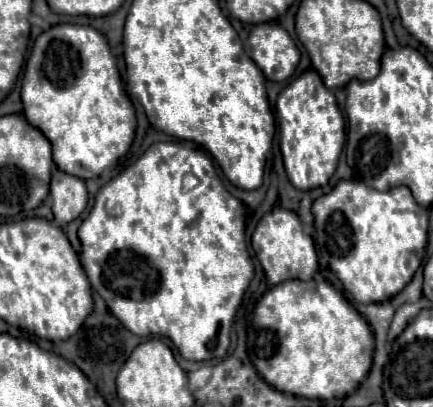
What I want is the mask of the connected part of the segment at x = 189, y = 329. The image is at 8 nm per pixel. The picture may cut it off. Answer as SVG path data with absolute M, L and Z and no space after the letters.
M153 143L131 167L127 167L121 175L111 179L105 187L99 189L95 197L93 211L89 217L81 223L79 227L79 239L81 239L81 265L93 285L93 289L105 299L107 307L111 313L135 335L147 337L147 335L161 335L171 339L171 343L177 347L177 351L189 359L189 361L207 361L207 359L217 359L223 357L229 349L229 331L237 313L237 307L243 301L243 293L249 287L253 279L253 263L247 253L247 243L245 243L245 221L243 221L243 203L235 197L231 197L229 191L223 189L221 181L217 179L213 161L205 157L203 151L195 151L195 147L187 147L183 143Z

